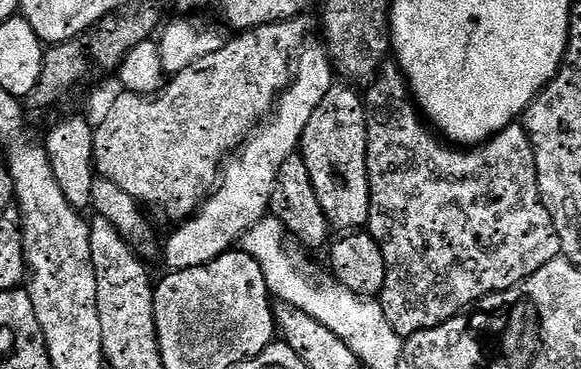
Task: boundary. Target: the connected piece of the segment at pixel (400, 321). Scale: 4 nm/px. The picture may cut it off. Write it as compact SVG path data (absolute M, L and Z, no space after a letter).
M396 62L382 64L364 89L367 118L367 174L371 210L367 231L383 250L387 278L379 303L391 330L403 338L431 330L496 292L509 292L535 270L561 256L559 234L539 194L535 150L520 123L508 124L484 144L462 150L446 142L426 121Z

